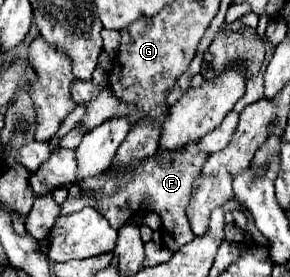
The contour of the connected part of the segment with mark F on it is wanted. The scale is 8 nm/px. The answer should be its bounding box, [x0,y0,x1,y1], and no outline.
[60,144,208,252]

